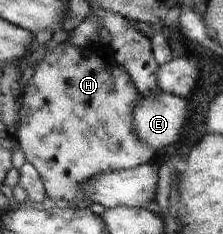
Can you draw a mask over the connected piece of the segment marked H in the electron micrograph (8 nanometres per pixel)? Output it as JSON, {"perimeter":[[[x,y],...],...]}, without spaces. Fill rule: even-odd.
{"perimeter":[[[64,42],[61,45],[57,45],[53,52],[45,54],[44,58],[34,69],[29,84],[24,88],[23,103],[20,108],[20,121],[18,124],[18,143],[25,153],[26,160],[37,169],[39,176],[42,178],[47,197],[56,201],[59,198],[63,198],[70,205],[75,205],[79,208],[90,208],[93,202],[88,197],[87,181],[96,177],[98,174],[132,169],[151,161],[153,156],[155,156],[156,150],[134,134],[133,109],[137,106],[141,97],[129,73],[116,61],[115,52],[111,48],[111,45],[91,44],[88,47],[76,47],[68,42]]]}

